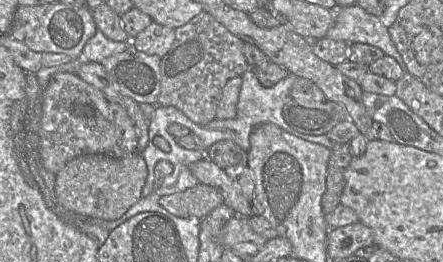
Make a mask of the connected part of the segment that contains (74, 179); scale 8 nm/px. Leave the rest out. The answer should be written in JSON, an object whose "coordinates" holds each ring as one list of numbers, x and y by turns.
{"coordinates":[[139,152,122,158,104,154,80,155,56,174,57,203,63,210,88,219,116,220,140,200,147,176,147,164]]}

